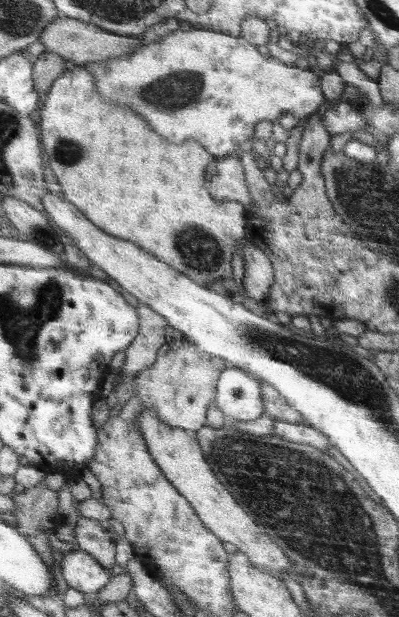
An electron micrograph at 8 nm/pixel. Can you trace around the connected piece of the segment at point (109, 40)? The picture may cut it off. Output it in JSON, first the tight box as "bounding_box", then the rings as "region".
{"bounding_box":[38,16,143,66],"region":[[[61,16],[50,25],[47,25],[46,30],[38,38],[38,41],[45,46],[46,52],[74,61],[79,66],[86,63],[107,61],[109,58],[117,58],[121,55],[132,53],[132,51],[139,49],[143,44],[140,39],[110,33],[87,22]]]}

